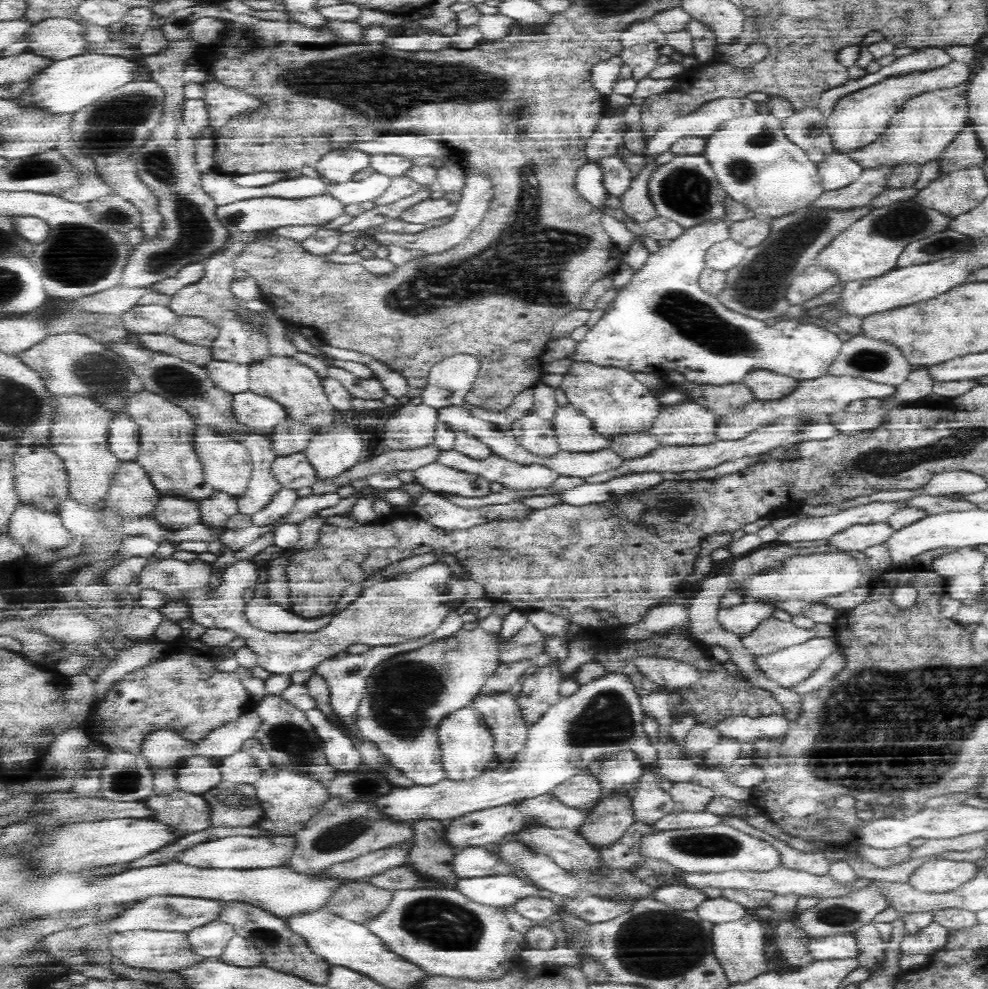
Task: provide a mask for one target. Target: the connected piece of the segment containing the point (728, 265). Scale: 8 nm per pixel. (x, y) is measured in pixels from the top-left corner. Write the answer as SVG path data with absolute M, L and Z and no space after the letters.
M730 238L720 241L706 251L705 267L720 271L731 270L744 260L747 250L743 244Z

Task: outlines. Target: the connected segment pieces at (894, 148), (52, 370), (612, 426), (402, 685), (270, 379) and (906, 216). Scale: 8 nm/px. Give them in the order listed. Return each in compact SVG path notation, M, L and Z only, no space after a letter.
M962 83L953 87L948 88L940 88L940 89L934 89L916 96L913 96L912 98L909 98L902 108L897 111L897 113L890 119L890 122L888 123L888 126L885 128L884 134L880 135L880 138L878 140L875 140L874 142L871 142L870 144L867 144L866 146L862 146L860 148L854 148L853 150L848 150L848 152L840 151L840 153L844 153L848 159L858 163L863 169L866 168L874 168L874 166L878 166L880 164L910 164L912 162L919 162L920 164L925 164L926 162L930 160L940 159L940 156L942 152L944 152L944 149L948 144L950 144L955 138L956 135L965 127L966 123L968 123L969 120L969 104L967 99L967 92L969 91L969 83Z
M61 333L53 334L28 350L20 351L17 357L30 368L44 377L47 389L54 395L86 397L112 410L114 414L126 413L128 400L145 389L141 381L132 371L122 356L117 355L103 344L86 335Z
M574 363L563 375L562 388L569 405L590 420L592 428L614 438L624 433L651 432L652 425L666 406L652 390L640 383L631 372L620 368L600 367L590 363Z
M477 626L469 631L460 628L450 636L385 660L369 676L367 690L354 710L351 724L362 741L373 743L391 766L398 768L415 785L434 786L442 780L450 780L444 769L437 727L452 712L471 706L488 677L502 664L500 655L500 635Z
M272 357L264 362L250 365L249 371L251 378L249 390L280 404L284 408L286 418L308 427L312 431L312 436L323 435L334 425L338 425L334 416L336 409L326 393L323 379L312 368L298 363L295 357Z
M915 197L896 201L888 206L874 207L866 216L860 217L860 220L834 236L818 252L812 266L832 272L845 284L882 276L896 268L897 257L904 250L904 246L946 229L951 219L933 208L918 204Z

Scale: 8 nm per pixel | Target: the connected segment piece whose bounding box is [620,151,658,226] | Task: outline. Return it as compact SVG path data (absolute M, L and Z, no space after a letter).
M647 151L643 156L644 166L642 166L642 170L634 176L626 192L620 196L621 210L623 210L626 218L630 218L642 226L645 222L658 216L652 201L647 196L646 188L648 176L652 174L652 170L658 164L654 161L654 156L647 154Z

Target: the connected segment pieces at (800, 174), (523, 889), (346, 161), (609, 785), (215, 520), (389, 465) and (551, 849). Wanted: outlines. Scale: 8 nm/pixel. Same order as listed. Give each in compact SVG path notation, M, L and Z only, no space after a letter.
M755 111L746 116L732 117L706 137L702 152L727 195L747 206L755 215L770 219L810 207L825 193L818 176L817 163L812 162L808 153L786 136L783 128L783 119L766 112Z
M516 876L459 878L454 889L474 902L503 908L524 896L538 894L535 886L522 882Z
M358 148L333 149L316 165L320 178L329 185L348 182L352 176L371 166L371 155Z
M624 751L610 759L603 760L599 775L604 794L626 783L636 783L644 776L645 765L633 751Z
M216 491L211 499L199 502L201 523L212 529L224 529L230 516L238 514L239 506L236 499Z
M432 446L414 450L386 449L382 454L372 459L359 462L355 467L348 469L335 479L314 483L313 494L336 493L342 486L352 484L353 480L367 480L373 474L415 471L418 467L433 463L436 460L436 452L438 449Z
M527 821L513 837L522 843L532 855L542 855L552 859L562 868L598 868L596 856L590 844L577 832L569 828L556 828Z

